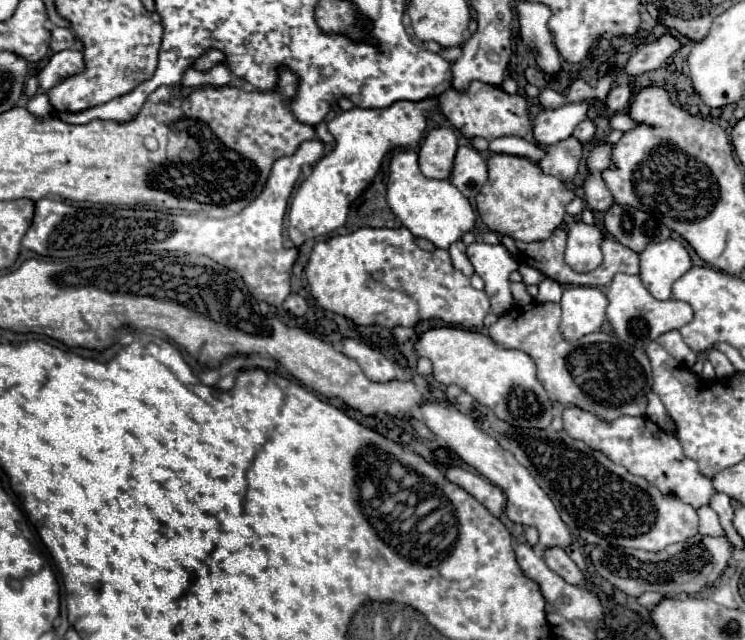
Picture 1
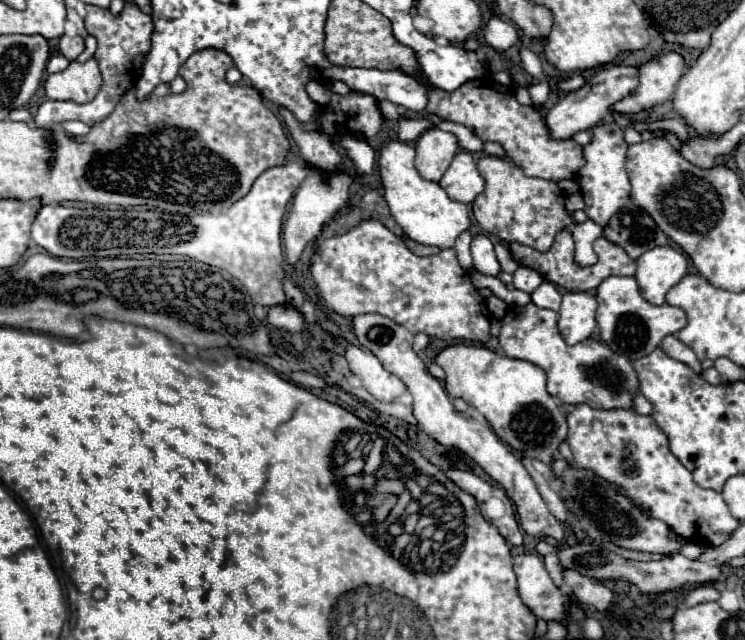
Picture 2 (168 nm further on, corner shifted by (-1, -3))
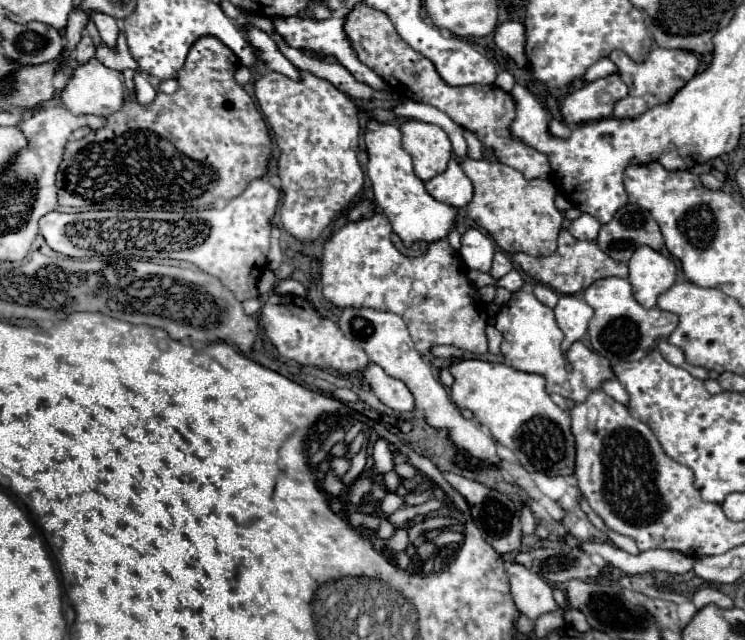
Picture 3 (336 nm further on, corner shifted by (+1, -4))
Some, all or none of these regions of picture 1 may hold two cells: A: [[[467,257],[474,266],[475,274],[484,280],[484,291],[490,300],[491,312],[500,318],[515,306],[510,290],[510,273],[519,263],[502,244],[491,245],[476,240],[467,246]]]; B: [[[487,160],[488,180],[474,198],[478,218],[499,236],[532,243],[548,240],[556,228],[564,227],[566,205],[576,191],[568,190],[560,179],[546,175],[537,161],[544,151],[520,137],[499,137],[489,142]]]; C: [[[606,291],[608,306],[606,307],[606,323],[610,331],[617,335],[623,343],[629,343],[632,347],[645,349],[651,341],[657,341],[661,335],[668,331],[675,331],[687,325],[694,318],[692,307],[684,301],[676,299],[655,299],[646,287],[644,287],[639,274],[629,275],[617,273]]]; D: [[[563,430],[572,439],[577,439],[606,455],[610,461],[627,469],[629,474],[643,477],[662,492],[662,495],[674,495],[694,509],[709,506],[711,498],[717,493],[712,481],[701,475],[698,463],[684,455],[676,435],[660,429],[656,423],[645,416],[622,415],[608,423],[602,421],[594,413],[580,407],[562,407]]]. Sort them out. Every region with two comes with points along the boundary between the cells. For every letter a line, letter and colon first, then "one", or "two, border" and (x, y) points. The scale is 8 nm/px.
A: one
B: two, border (490, 154), (516, 154), (536, 162)
C: one
D: one

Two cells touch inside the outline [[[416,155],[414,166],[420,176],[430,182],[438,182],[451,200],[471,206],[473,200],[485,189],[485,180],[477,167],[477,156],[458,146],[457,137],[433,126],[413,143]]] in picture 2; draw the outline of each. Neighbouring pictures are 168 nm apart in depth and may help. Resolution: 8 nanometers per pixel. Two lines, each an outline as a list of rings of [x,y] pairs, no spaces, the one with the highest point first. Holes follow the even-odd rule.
[[[436,126],[424,131],[413,145],[415,169],[425,180],[438,183],[460,149],[455,134]]]
[[[459,149],[438,184],[451,200],[471,206],[485,189],[485,180],[477,167],[477,156]]]

